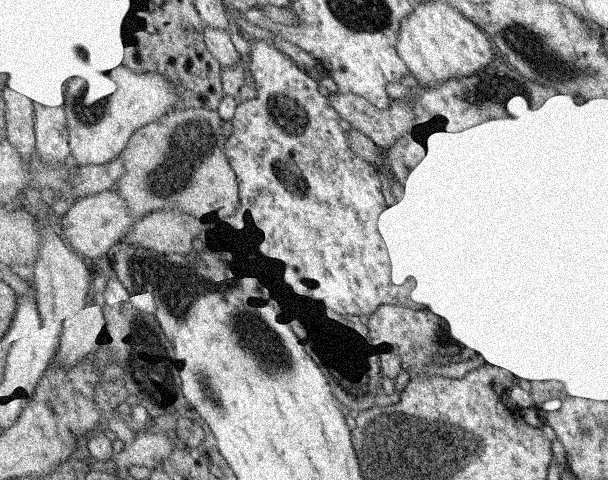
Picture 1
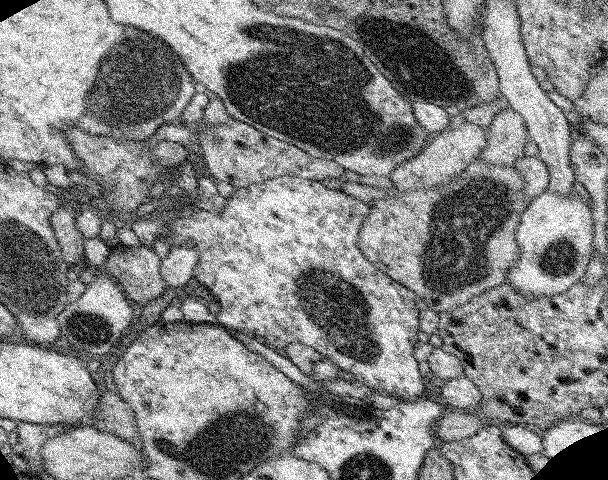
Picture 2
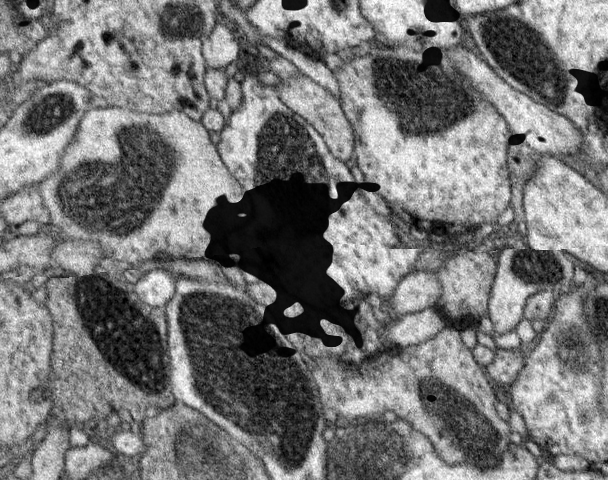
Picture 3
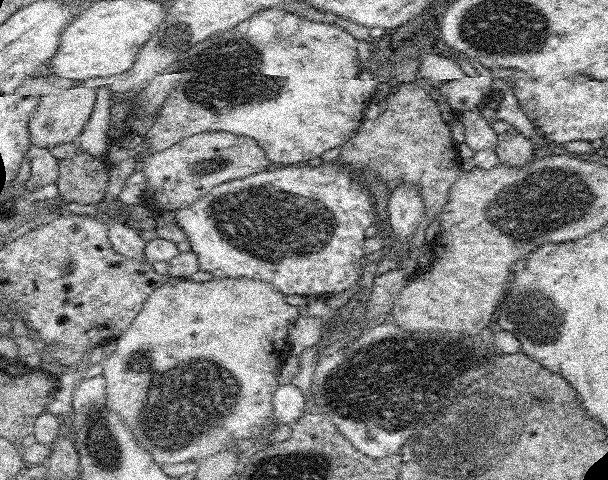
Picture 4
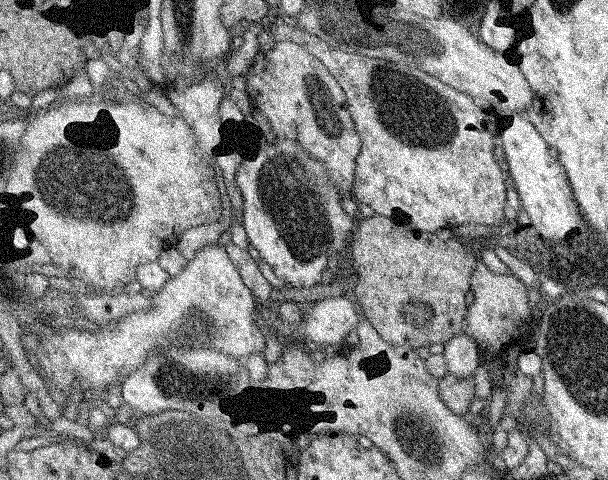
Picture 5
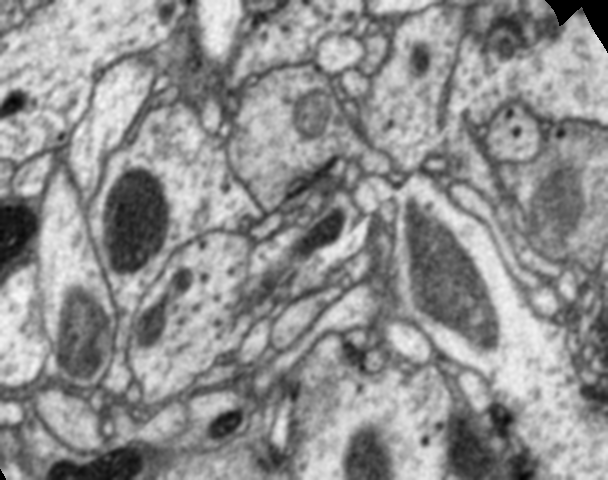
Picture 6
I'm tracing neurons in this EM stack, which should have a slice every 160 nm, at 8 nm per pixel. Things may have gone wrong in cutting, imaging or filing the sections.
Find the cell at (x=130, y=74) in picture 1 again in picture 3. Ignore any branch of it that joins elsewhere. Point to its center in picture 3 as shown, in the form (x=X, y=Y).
(x=29, y=151)

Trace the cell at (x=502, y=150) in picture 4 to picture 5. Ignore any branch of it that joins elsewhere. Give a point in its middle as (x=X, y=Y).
(x=458, y=394)

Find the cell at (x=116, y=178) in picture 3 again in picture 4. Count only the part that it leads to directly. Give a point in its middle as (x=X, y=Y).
(x=200, y=373)

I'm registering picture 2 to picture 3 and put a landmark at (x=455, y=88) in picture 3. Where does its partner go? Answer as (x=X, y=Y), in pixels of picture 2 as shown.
(x=227, y=452)

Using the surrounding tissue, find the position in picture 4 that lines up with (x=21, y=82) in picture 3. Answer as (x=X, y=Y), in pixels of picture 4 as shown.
(x=58, y=412)

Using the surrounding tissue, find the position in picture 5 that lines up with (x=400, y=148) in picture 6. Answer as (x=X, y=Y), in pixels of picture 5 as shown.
(x=341, y=382)

